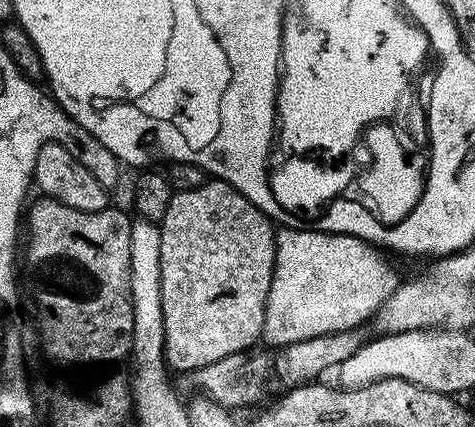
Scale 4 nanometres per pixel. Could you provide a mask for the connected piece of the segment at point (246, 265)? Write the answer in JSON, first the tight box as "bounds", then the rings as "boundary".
{"bounds":[158,180,276,371],"boundary":[[[209,180],[209,188],[201,192],[191,194],[185,188],[185,196],[180,196],[178,192],[172,193],[169,204],[169,216],[164,216],[162,222],[158,223],[159,232],[165,232],[161,236],[161,308],[163,309],[163,323],[165,324],[165,362],[172,371],[175,370],[195,370],[202,371],[204,366],[211,366],[214,362],[223,362],[227,358],[239,356],[242,350],[247,350],[256,341],[263,337],[263,320],[265,318],[265,308],[267,307],[267,297],[271,287],[271,277],[275,267],[275,235],[276,227],[272,219],[261,213],[255,205],[241,192],[234,190],[228,182]]]}

